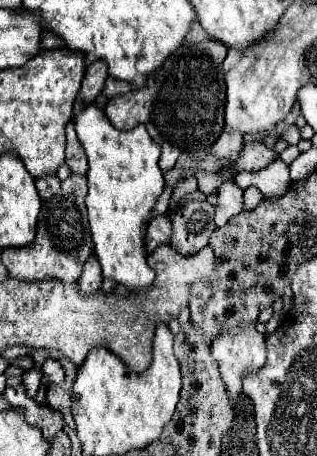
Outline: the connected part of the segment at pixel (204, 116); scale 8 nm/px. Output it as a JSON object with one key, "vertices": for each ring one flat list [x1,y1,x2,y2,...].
{"vertices":[[205,39,205,41,185,41,173,55,169,55,163,65,149,75,145,87,129,91,127,95,111,97,105,113,113,127,117,129,133,129,143,123,153,137,155,143,161,145,161,161,159,167,163,171,173,169,177,157,183,153,191,153,197,149,209,149,225,127,225,75,223,75,223,59,227,55,227,47,221,41]]}

